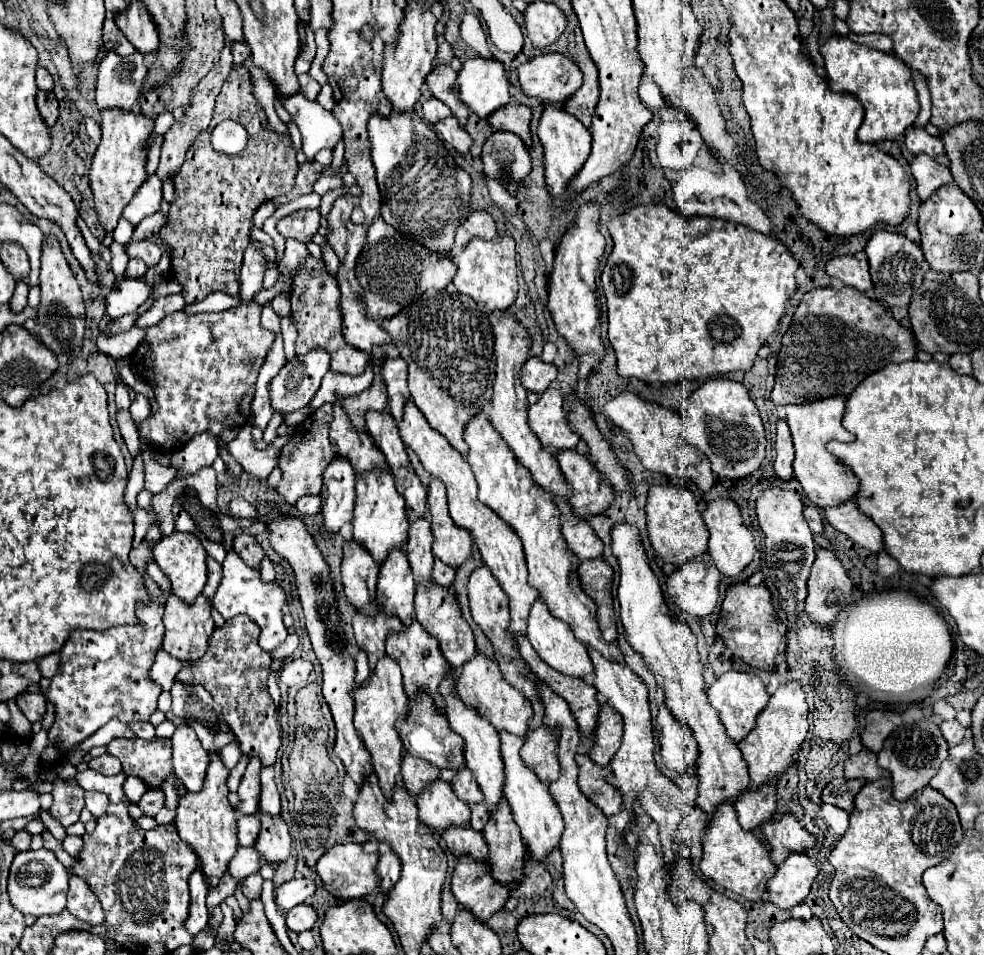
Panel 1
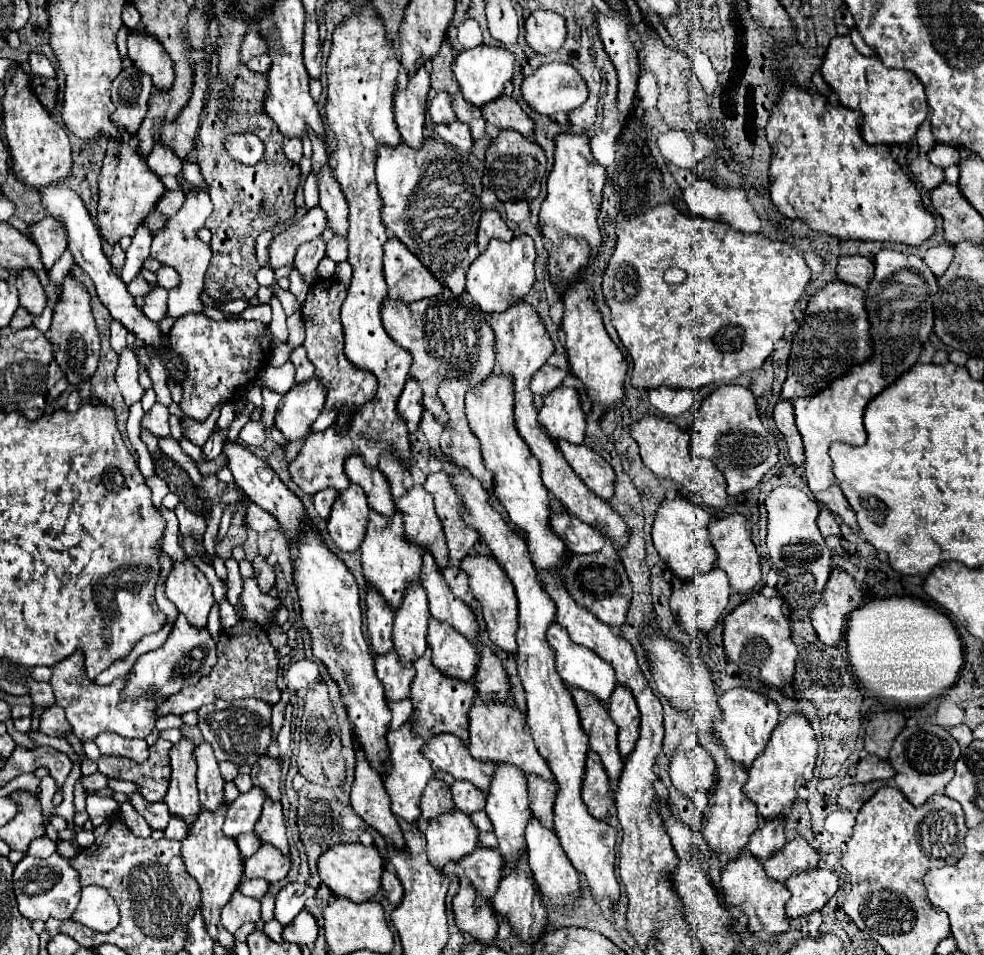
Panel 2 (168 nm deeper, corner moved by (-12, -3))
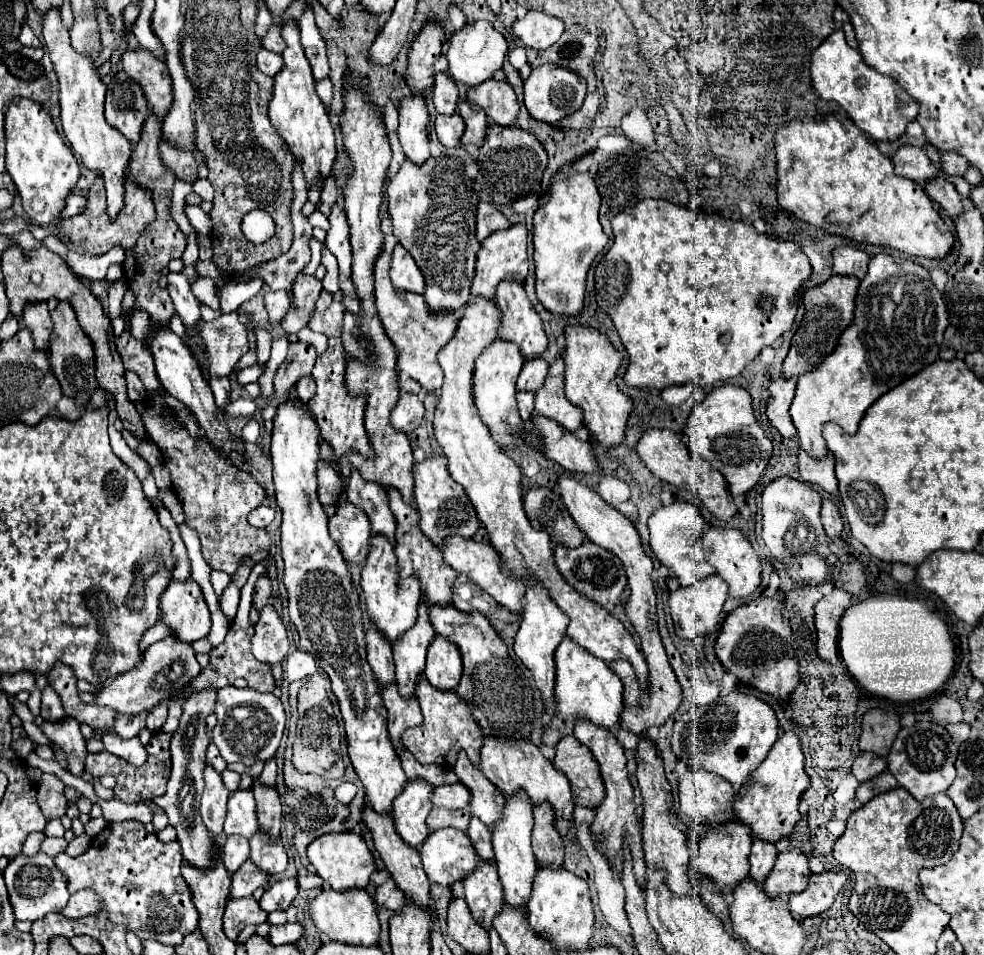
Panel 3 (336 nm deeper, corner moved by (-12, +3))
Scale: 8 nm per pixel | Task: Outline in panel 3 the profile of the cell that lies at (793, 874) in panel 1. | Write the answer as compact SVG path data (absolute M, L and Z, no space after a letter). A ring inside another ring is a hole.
M812 873L808 877L808 887L790 897L790 911L800 917L816 917L828 907L832 907L836 895L842 891L846 883L844 873Z

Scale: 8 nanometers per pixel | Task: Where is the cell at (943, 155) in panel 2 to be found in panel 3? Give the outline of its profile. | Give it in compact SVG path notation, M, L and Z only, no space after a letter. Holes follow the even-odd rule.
M950 151L950 153L944 153L942 155L942 167L944 171L950 175L950 177L964 177L966 175L966 169L968 169L968 163L964 157L960 157L958 153Z

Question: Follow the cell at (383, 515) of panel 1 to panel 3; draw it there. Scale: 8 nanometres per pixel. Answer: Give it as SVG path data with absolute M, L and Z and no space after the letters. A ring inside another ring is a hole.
M372 535L370 539L370 553L366 559L366 565L362 567L362 591L366 599L366 613L374 627L394 645L402 633L406 633L418 615L418 603L420 603L420 585L418 581L410 579L404 581L402 587L398 587L398 567L394 557L394 547L388 543L382 535Z

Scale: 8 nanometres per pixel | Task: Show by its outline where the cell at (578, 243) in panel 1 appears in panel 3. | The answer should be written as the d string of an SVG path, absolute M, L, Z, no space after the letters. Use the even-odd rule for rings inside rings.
M566 327L566 397L570 403L582 409L584 425L588 427L592 439L604 449L612 449L624 441L624 431L628 415L632 411L632 401L616 385L616 371L622 363L622 355L610 345L606 335L584 329Z

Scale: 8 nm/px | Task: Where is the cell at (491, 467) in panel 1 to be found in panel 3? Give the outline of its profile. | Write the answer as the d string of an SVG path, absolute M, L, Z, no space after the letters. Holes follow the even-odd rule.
M494 341L482 351L482 357L476 361L474 369L474 403L478 407L480 419L490 429L498 445L520 445L520 433L526 429L526 423L518 415L516 407L516 379L524 365L524 357L518 345L510 341Z

